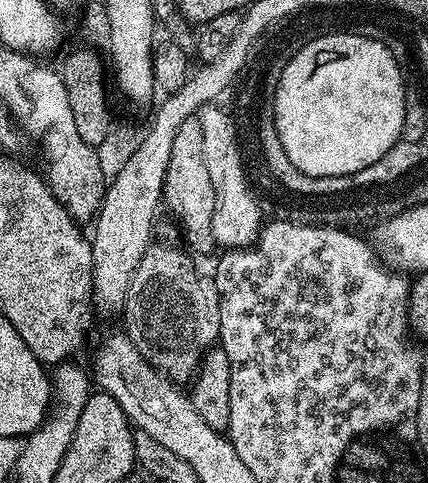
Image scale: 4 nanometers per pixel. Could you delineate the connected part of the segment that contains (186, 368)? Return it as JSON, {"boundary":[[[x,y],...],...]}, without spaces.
{"boundary":[[[150,244],[149,249],[139,259],[139,267],[133,276],[123,316],[124,332],[139,347],[147,361],[160,369],[174,383],[192,382],[201,367],[201,360],[210,349],[218,344],[221,336],[219,327],[219,291],[213,278],[214,262],[209,259],[194,259],[184,248],[172,249],[169,245]]]}

